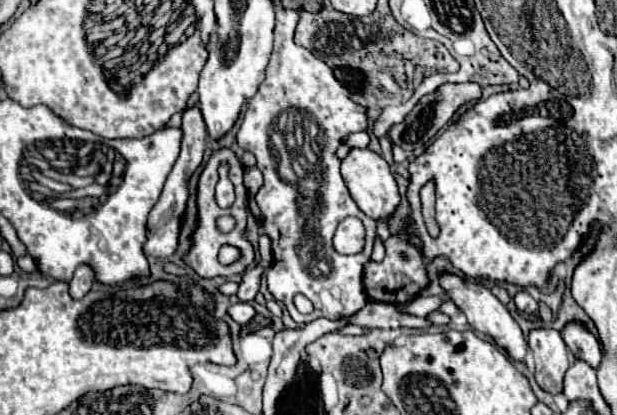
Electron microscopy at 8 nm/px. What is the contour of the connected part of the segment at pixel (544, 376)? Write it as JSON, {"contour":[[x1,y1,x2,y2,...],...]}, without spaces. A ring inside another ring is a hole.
{"contour":[[534,328,526,336,536,362,536,382,550,394,562,392,562,378,570,366,568,346,558,330]]}

